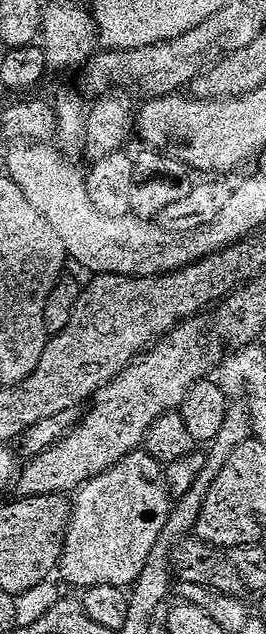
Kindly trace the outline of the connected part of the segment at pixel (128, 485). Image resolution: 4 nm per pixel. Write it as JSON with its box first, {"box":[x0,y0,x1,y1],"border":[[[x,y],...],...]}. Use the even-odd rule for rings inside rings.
{"box":[59,449,172,589],"border":[[[144,449],[130,453],[76,490],[59,575],[80,589],[132,586],[140,577],[153,546],[164,536],[172,506],[164,466]]]}

